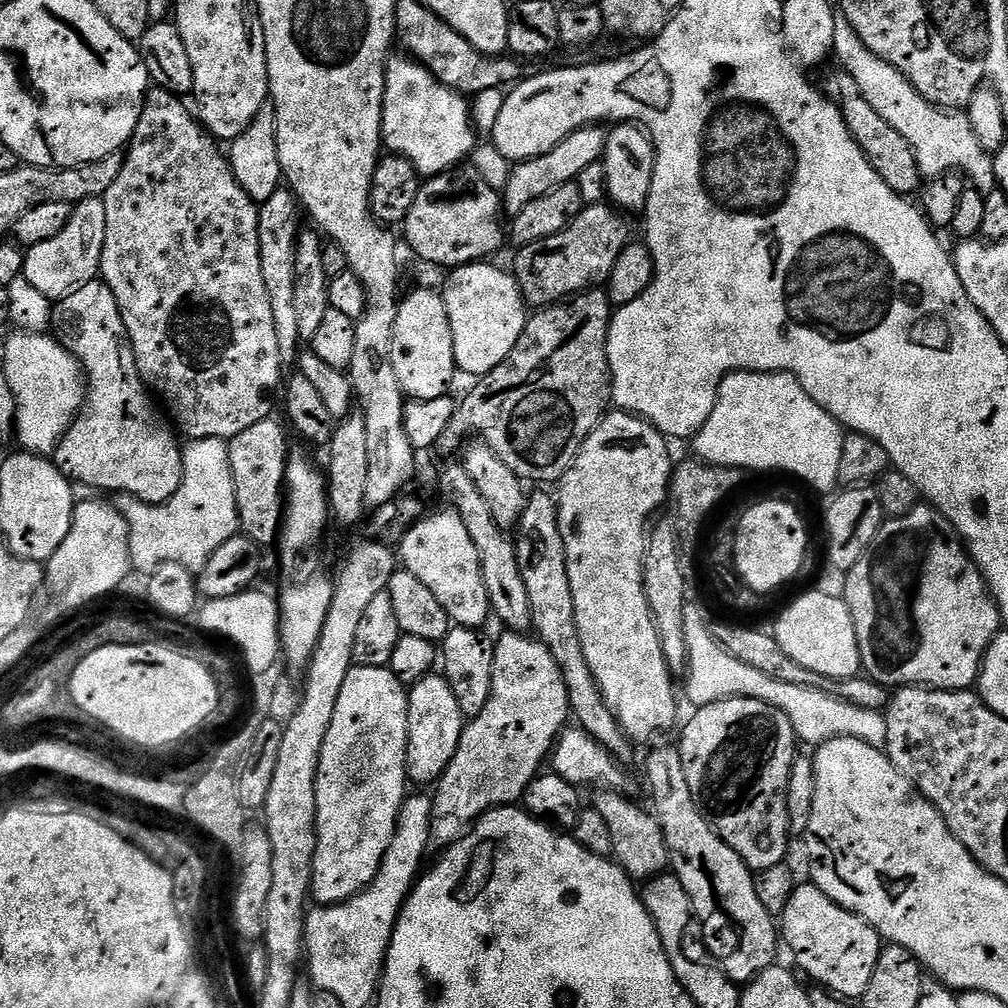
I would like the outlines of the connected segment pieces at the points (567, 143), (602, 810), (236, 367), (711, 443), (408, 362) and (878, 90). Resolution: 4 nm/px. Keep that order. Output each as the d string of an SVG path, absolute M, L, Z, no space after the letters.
M585 126L569 133L562 143L554 146L554 150L533 160L519 161L513 167L508 185L504 187L502 193L503 211L509 217L516 216L529 202L534 202L534 198L542 198L542 194L554 190L554 186L562 186L571 180L576 181L582 170L586 170L586 166L601 163L607 141L608 134L603 127Z
M597 789L592 807L606 821L610 838L613 839L613 859L629 877L636 882L643 882L660 875L669 867L668 847L665 834L661 830L655 815L646 808L640 808L615 789Z
M153 87L148 95L144 97L144 109L140 112L138 118L138 126L134 130L131 140L126 145L124 152L124 165L122 171L118 174L118 179L110 186L110 190L106 190L103 202L106 206L106 238L102 242L102 258L100 259L99 279L104 281L106 286L110 286L110 290L114 294L114 298L118 302L118 310L122 314L122 322L128 331L128 340L132 344L132 353L136 359L136 368L140 371L140 379L148 385L149 389L158 397L159 403L172 411L171 419L174 421L175 427L188 435L189 441L194 440L223 440L225 442L233 440L238 434L242 434L242 430L246 430L250 426L254 426L254 422L262 422L269 419L268 412L268 395L272 391L279 389L282 384L282 369L280 367L280 355L278 354L278 334L274 330L274 310L270 307L270 294L266 294L266 282L262 278L262 250L258 244L258 224L260 222L260 204L250 198L250 194L246 194L246 190L242 190L242 186L234 178L234 170L228 162L225 149L221 147L215 136L200 123L199 119L194 115L193 109L183 104L185 102L179 95L167 92L162 87Z
M730 372L720 381L716 405L710 418L706 418L706 426L702 426L702 430L696 433L694 437L695 455L705 464L721 464L727 468L739 468L741 470L753 468L756 472L789 472L790 475L805 480L810 487L817 488L818 491L831 493L838 484L838 462L842 462L842 442L845 435L845 429L841 424L826 410L822 410L822 406L818 406L818 402L814 402L814 398L810 398L810 394L806 394L806 390L802 390L800 383L787 372Z
M420 288L399 301L394 322L394 374L398 374L398 386L402 386L405 397L414 400L429 400L445 395L449 391L452 379L458 376L454 358L454 338L450 330L450 318L446 314L443 295L439 291L431 292Z
M843 18L837 19L834 26L834 42L832 43L834 56L840 59L839 67L858 82L858 90L910 142L920 167L920 175L924 178L943 176L949 170L955 170L965 177L976 176L975 183L985 196L996 189L996 175L994 174L993 153L985 150L982 142L978 142L978 134L970 126L967 115L960 110L945 110L926 102L922 94L918 94L915 86L907 80L890 62L882 62L878 54L866 50L866 42L854 34L850 22Z

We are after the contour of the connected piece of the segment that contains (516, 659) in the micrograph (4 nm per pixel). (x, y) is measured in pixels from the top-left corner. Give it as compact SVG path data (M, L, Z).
M505 631L503 635L501 640L495 641L494 678L490 698L482 714L471 717L465 723L458 750L454 758L450 758L450 766L446 766L446 770L434 785L431 843L433 849L443 850L455 844L480 817L494 811L495 808L507 808L523 801L525 790L541 775L543 768L540 767L543 764L545 767L560 733L570 720L566 678L562 678L562 670L558 670L554 654L550 654L543 642L531 635L510 631Z

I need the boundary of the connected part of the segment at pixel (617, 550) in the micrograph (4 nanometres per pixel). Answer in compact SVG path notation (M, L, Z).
M612 410L600 421L586 438L586 442L580 447L580 453L568 469L564 479L559 481L560 496L558 492L558 518L560 519L560 533L566 546L566 562L568 563L568 577L570 578L570 591L574 594L574 618L578 618L578 638L582 638L582 654L586 654L586 662L590 674L598 682L602 690L602 698L606 706L613 712L621 730L628 739L637 745L651 745L655 736L668 732L676 724L676 688L672 685L674 674L668 668L666 658L662 654L662 642L658 638L658 630L652 621L650 606L646 602L646 590L644 589L644 545L646 543L646 529L650 521L657 515L660 503L667 501L670 496L670 485L674 471L674 459L668 453L669 441L647 420L623 410Z

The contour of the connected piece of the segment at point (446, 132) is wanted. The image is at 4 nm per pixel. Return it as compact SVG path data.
M407 54L393 55L384 76L384 138L383 147L391 155L406 158L421 177L431 178L450 168L463 165L478 146L476 132L472 129L472 112L463 92L447 88L441 80L434 78L418 61Z

